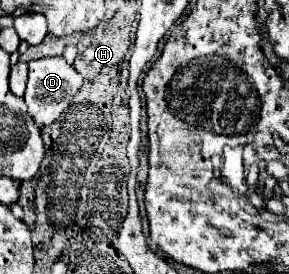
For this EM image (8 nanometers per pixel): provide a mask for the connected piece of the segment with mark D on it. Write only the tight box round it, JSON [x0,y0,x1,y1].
[25,56,83,128]

